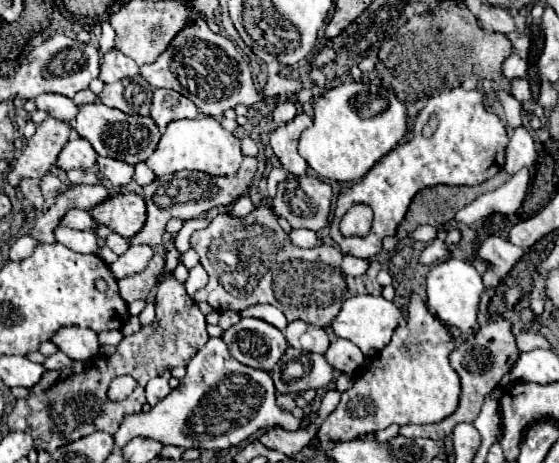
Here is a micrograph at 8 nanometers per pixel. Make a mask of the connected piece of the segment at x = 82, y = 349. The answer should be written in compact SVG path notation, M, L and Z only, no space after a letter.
M62 327L52 341L74 361L88 361L100 353L98 335L88 327Z

